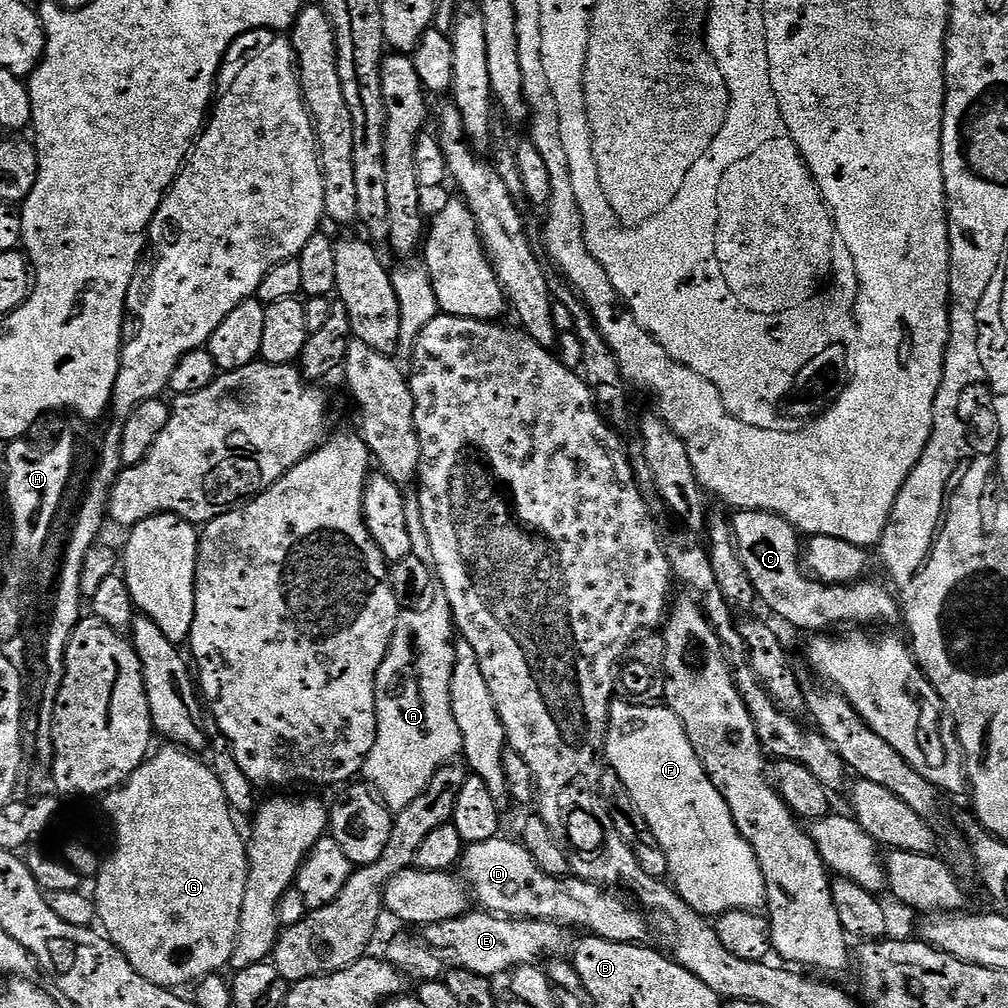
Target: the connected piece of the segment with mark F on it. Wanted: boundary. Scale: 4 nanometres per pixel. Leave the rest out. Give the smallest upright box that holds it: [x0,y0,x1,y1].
[604,698,768,918]

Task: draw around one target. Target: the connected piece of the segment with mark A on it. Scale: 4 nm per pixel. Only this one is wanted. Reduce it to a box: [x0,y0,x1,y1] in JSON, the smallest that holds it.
[362,598,462,813]

